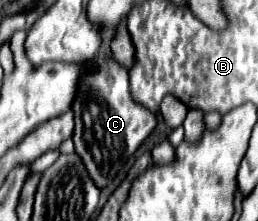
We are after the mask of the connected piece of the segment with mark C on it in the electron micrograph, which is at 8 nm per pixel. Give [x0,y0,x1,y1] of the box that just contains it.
[72,59,158,189]

